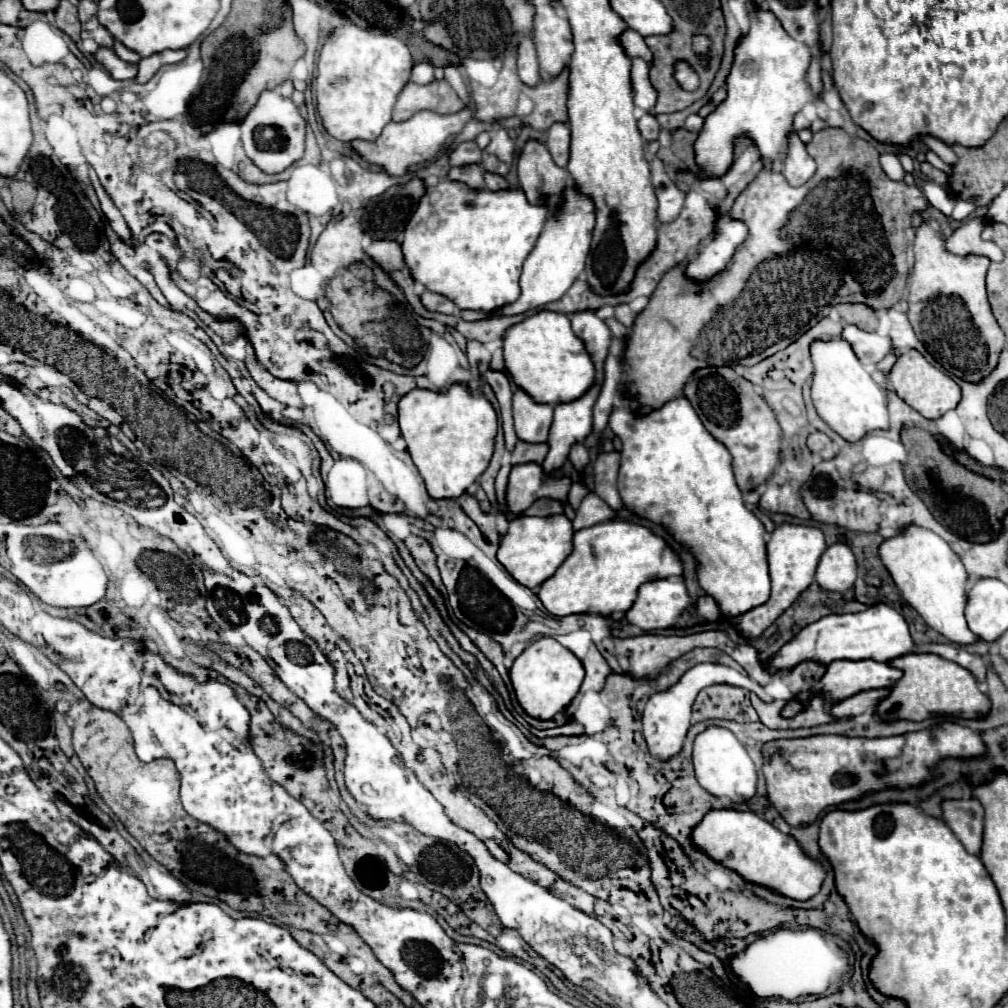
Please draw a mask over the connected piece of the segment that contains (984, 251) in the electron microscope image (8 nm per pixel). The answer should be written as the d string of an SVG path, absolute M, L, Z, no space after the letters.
M973 217L959 225L955 233L947 239L947 249L955 255L985 255L991 261L1001 261L1003 251L991 243L981 239L981 233L985 229L985 219L983 217Z

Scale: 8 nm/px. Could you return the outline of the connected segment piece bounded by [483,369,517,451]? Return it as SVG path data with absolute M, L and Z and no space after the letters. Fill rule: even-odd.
M489 369L487 373L483 373L483 379L493 387L497 401L501 405L501 419L503 419L503 431L505 431L505 445L511 451L517 443L517 435L513 431L513 417L511 417L511 381L507 377L505 371L493 371Z

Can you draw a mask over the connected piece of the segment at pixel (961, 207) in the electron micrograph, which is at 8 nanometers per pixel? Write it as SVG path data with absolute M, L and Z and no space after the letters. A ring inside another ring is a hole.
M957 201L957 205L955 205L951 217L953 217L955 221L965 221L965 219L973 213L973 209L975 209L973 201Z

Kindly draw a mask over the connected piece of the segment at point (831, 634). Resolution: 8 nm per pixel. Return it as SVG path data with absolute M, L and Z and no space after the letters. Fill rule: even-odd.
M877 603L859 613L833 613L811 625L807 625L793 641L783 645L783 649L769 663L771 671L791 669L801 661L813 659L829 665L837 659L895 659L915 651L917 645L909 633L909 625L901 613L885 603Z

